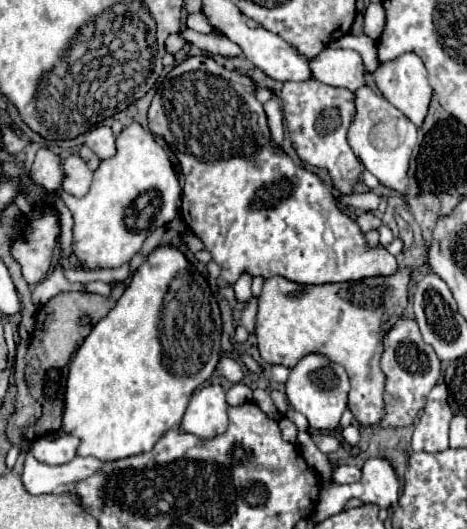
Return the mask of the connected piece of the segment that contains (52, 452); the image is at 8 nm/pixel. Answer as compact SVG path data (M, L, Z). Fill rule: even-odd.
M59 435L57 439L39 437L33 441L31 453L35 459L39 459L43 463L63 465L63 463L69 463L77 455L79 443L81 443L81 439L77 439L73 435Z

